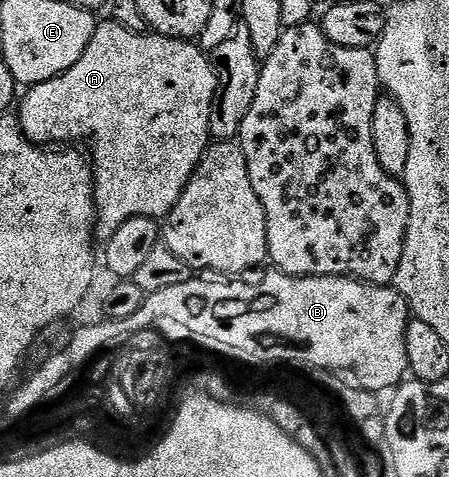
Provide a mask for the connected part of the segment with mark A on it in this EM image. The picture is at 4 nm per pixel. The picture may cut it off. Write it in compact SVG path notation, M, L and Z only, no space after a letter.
M105 18L105 20L101 19L99 23L97 23L96 29L94 30L94 38L90 38L90 46L86 46L86 54L82 54L82 58L78 58L78 62L74 62L74 66L70 66L70 70L66 70L62 74L58 74L54 78L50 78L41 84L31 85L31 87L29 87L25 92L28 93L26 93L25 96L23 93L22 99L18 104L18 119L22 126L22 130L24 131L24 136L32 144L38 144L41 146L64 146L69 142L76 142L72 140L92 140L90 163L92 165L92 180L96 184L96 231L94 236L95 239L100 242L108 241L109 238L116 233L118 226L122 226L122 222L130 222L130 218L145 216L151 220L156 220L157 218L167 217L168 213L171 212L174 205L178 202L180 195L182 195L186 190L186 186L190 182L190 178L196 173L196 168L200 165L200 159L203 158L204 152L210 143L210 110L212 109L212 103L214 102L214 94L216 93L216 79L214 78L214 70L212 69L212 62L209 53L203 52L199 43L190 40L175 40L169 36L157 36L155 34L145 34L143 32L128 32L126 30L126 26L122 26L117 22L117 20L111 18Z

